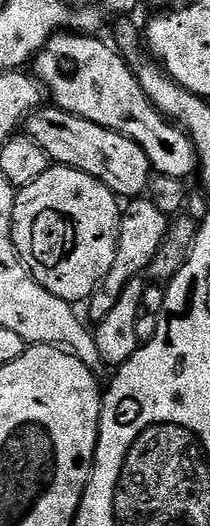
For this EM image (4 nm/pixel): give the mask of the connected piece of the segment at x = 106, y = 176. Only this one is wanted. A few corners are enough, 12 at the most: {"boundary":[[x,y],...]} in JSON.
{"boundary":[[64,108],[25,121],[56,165],[116,198],[144,195],[153,169],[120,132]]}

